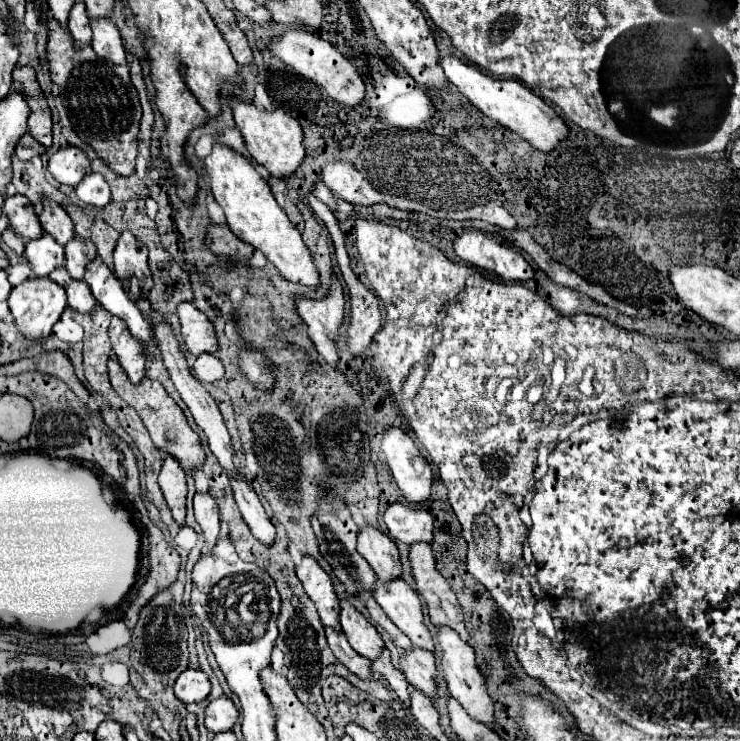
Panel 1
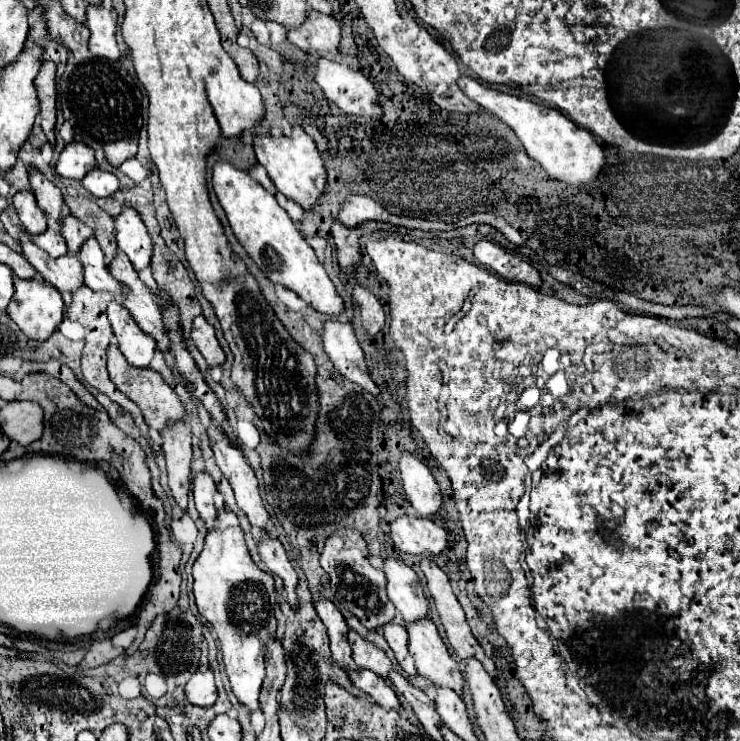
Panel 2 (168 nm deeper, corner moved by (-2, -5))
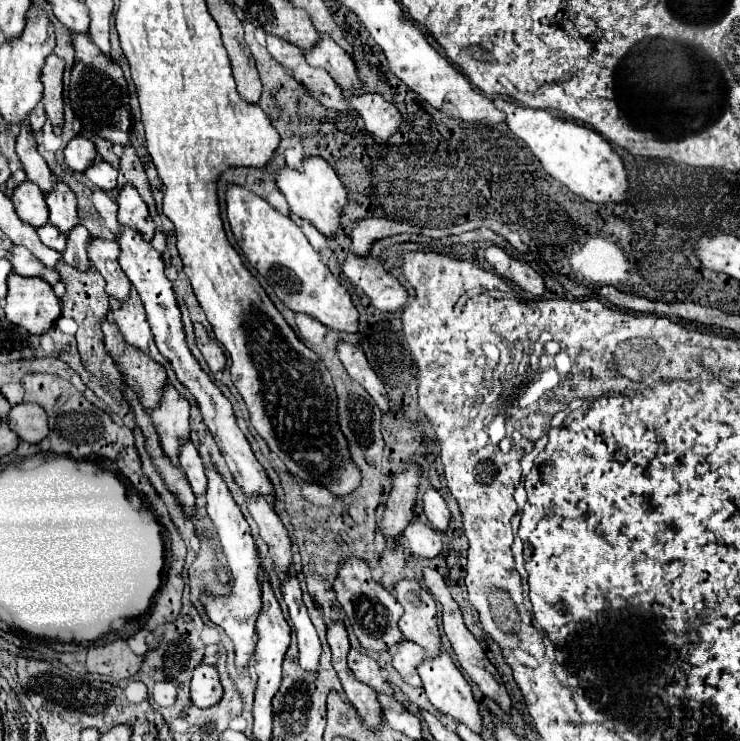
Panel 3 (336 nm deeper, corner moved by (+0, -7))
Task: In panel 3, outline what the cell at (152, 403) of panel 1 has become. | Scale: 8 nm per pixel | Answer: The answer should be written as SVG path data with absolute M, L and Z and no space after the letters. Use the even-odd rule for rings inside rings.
M105 320L103 334L107 354L117 362L117 368L127 380L127 384L133 386L143 408L151 412L159 404L161 388L167 380L165 368L159 362L155 362L147 352L127 344L115 322Z

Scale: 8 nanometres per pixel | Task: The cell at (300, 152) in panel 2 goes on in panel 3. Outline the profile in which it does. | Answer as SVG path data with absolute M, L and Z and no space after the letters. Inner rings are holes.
M317 156L305 158L303 172L293 170L289 166L281 168L277 174L277 188L285 194L293 214L311 222L327 238L335 236L335 232L341 226L341 212L347 206L347 190L337 178L335 170L323 158L317 158Z

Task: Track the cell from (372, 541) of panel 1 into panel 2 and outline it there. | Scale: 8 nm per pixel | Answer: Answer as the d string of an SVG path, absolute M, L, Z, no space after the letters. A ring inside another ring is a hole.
M385 558L383 572L387 576L387 596L395 604L397 612L407 620L419 620L427 616L427 598L419 588L419 576L399 558Z

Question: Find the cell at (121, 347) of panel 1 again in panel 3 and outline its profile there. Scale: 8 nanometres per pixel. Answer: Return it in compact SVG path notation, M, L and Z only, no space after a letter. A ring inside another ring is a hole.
M131 286L131 294L125 302L109 298L109 306L111 306L109 316L119 326L125 342L137 346L139 350L147 350L147 342L153 338L153 334L141 298L137 296L137 290Z

